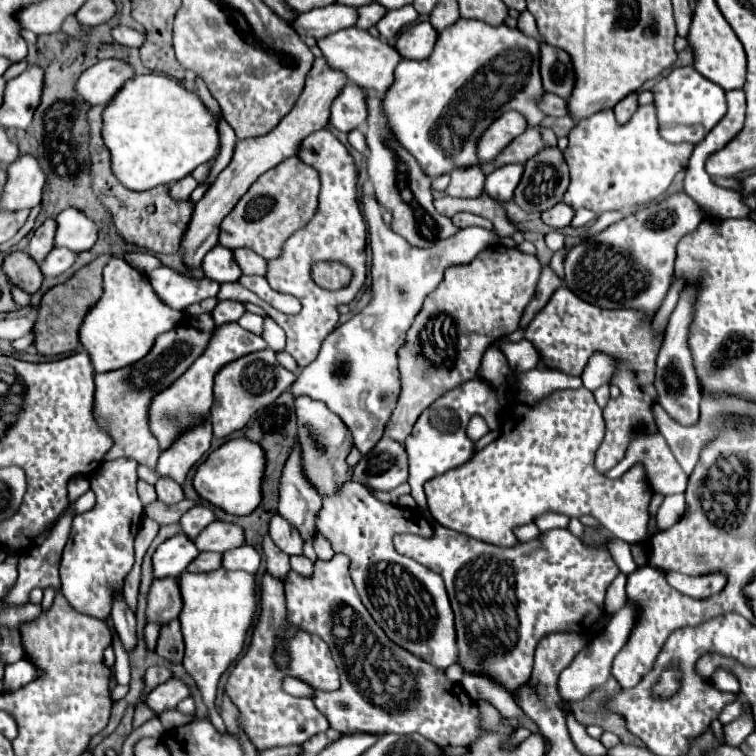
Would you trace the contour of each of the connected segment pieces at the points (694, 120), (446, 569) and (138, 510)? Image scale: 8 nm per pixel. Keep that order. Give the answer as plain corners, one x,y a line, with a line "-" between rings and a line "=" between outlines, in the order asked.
678,67
672,69
664,79
660,79
654,87
654,107
658,113
660,135
670,143
700,143
708,131
726,115
726,92
716,83
702,77
694,67
=
436,523
434,535
430,539
420,535
396,535
394,547
398,553
442,575
456,617
458,663
464,667
464,673
490,675
490,679
498,679
498,683
502,683
502,687
510,687
510,691
530,679
534,649
546,633
588,633
598,623
598,619
604,615
606,589
620,573
608,549
586,547
568,529
546,531
534,541
504,549
478,539
470,539
458,531
454,533
452,529
=
114,459
102,463
102,473
90,481
90,487
96,495
96,505
82,515
74,515
72,531
64,547
60,563
60,593
68,599
68,603
76,611
98,619
106,619
110,615
112,593
122,589
124,577
134,565
134,537
142,519
142,501
136,493
136,481
138,481
136,467
138,463
132,459

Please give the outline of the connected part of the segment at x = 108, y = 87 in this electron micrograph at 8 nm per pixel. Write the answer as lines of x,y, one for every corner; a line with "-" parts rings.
102,59
80,75
76,93
90,105
106,105
132,75
134,71
128,63
120,59

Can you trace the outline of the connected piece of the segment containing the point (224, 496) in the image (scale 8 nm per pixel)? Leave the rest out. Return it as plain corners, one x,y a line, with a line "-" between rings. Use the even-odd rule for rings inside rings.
230,439
212,451
206,461
194,473
194,489
196,493
212,503
214,507
230,513
230,515
248,515
252,513
260,501
260,481
264,475
264,451
258,443
248,439

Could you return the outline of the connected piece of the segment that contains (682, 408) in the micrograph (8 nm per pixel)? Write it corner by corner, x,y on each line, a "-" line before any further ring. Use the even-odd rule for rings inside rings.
688,287
688,291
680,295
680,301
670,315
670,323
662,339
662,347
658,351
656,379
654,379
654,387
658,391
658,403
664,407
664,411
670,417
674,417
676,423
682,423
682,425
694,425
698,421
698,407
700,407
700,387
698,387
698,379
692,367
690,349
686,343
688,327
692,321
694,297
696,297
696,287

